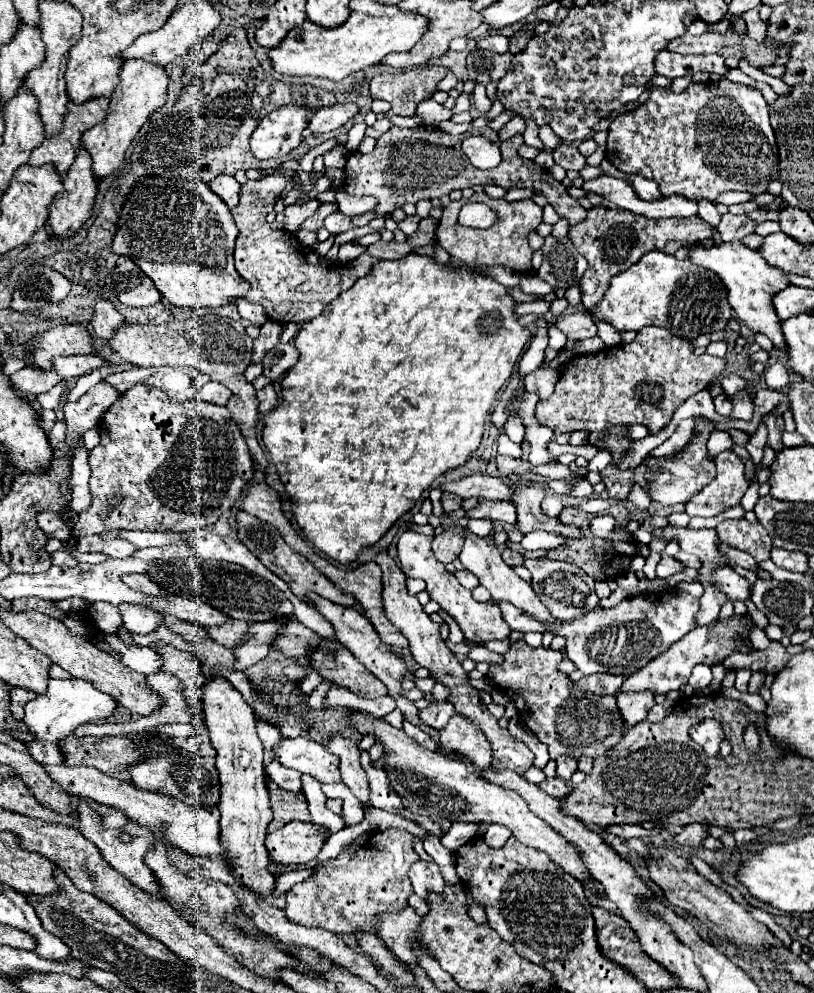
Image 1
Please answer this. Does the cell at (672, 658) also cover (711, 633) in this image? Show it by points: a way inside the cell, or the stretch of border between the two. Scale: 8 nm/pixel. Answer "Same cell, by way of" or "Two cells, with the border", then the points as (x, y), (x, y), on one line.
Same cell, by way of (681, 666), (710, 645)

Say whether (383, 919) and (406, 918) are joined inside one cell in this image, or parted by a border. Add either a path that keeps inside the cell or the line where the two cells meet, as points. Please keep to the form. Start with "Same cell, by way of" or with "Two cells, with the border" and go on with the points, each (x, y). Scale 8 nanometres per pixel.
Same cell, by way of (395, 927)

